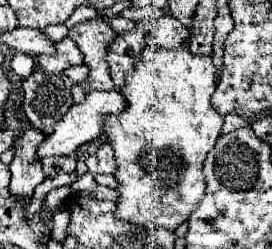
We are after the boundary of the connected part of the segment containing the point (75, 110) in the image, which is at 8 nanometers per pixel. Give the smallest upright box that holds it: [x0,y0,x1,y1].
[38,91,124,157]

